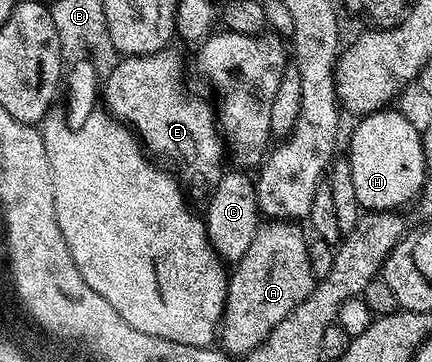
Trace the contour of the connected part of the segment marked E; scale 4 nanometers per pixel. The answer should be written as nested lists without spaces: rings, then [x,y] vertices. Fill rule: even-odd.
[[[173,50],[156,52],[150,56],[126,56],[118,59],[111,74],[103,80],[103,104],[109,107],[106,108],[108,115],[132,129],[137,139],[154,157],[162,156],[157,158],[177,163],[176,175],[190,201],[204,201],[219,186],[226,173],[224,164],[225,160],[227,164],[227,145],[221,135],[217,113],[212,103],[185,96],[185,88],[181,85],[181,60]]]

